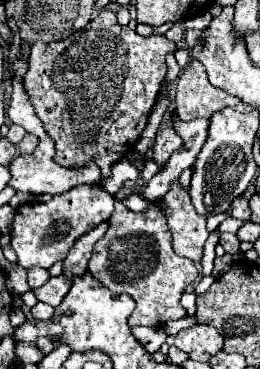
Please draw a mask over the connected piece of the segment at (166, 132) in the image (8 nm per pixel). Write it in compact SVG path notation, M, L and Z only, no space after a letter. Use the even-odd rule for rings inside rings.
M165 126L165 128L157 130L155 146L153 146L153 154L155 154L153 160L155 160L159 166L163 166L163 164L169 160L169 156L171 156L175 150L181 148L181 144L183 144L183 140L175 134L175 130L173 130L171 126Z

